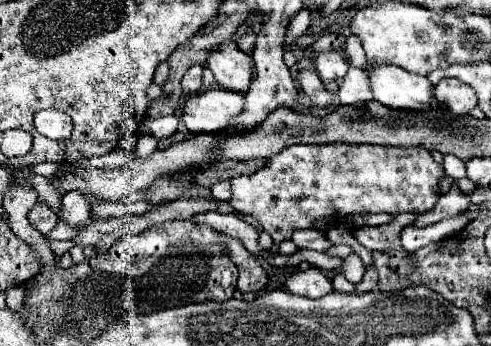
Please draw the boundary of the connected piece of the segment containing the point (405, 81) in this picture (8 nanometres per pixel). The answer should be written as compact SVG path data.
M377 66L369 70L371 90L377 102L395 110L429 110L433 84L425 76L405 72L403 68Z

